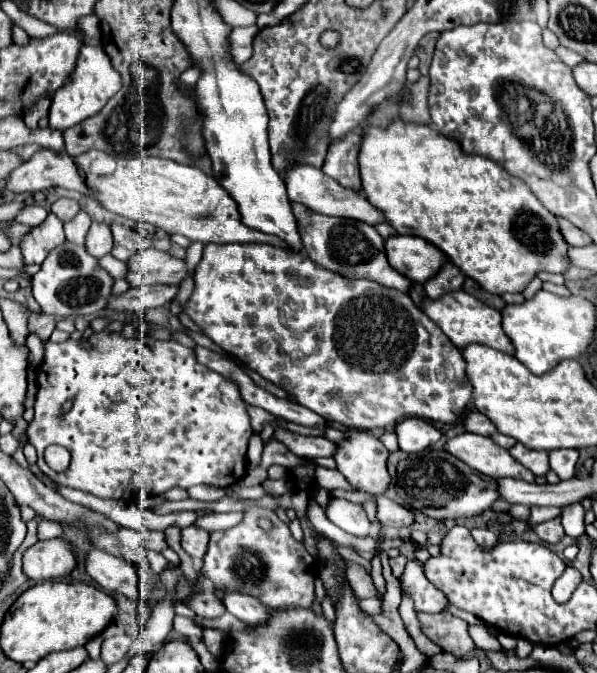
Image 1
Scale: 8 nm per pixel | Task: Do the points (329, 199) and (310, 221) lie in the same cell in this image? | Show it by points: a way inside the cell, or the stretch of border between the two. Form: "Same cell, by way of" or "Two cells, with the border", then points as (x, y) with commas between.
Two cells, with the border (291, 203), (304, 204), (310, 210), (326, 216), (361, 220), (366, 224), (376, 227)

